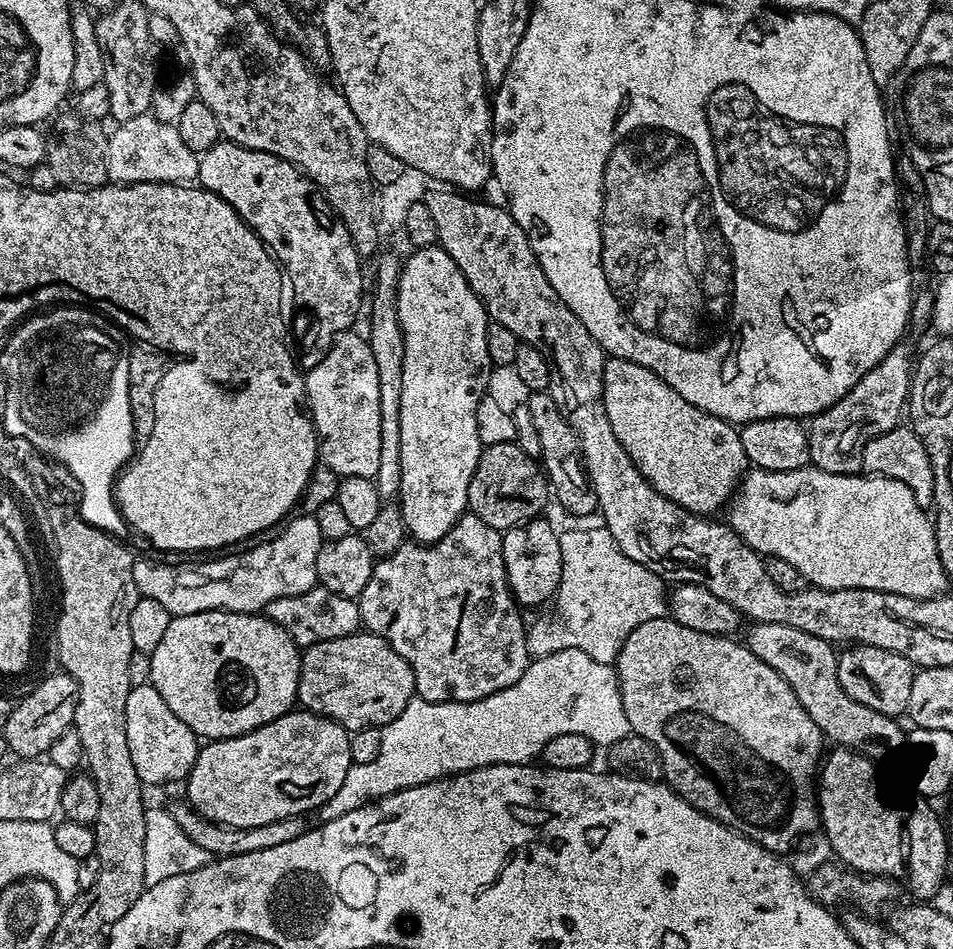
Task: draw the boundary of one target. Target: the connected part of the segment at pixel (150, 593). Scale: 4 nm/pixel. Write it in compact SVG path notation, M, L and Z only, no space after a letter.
M315 515L297 517L297 520L289 519L273 540L233 556L220 554L217 560L200 558L197 564L155 564L152 560L137 559L132 565L136 591L140 596L154 598L154 602L166 606L173 617L219 611L260 614L274 598L309 592L318 584L316 563L322 541Z

